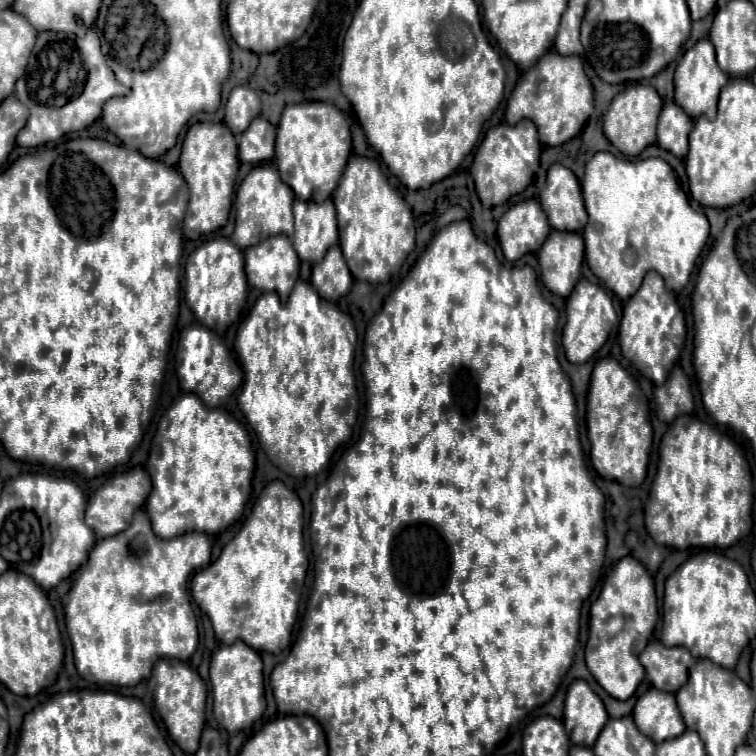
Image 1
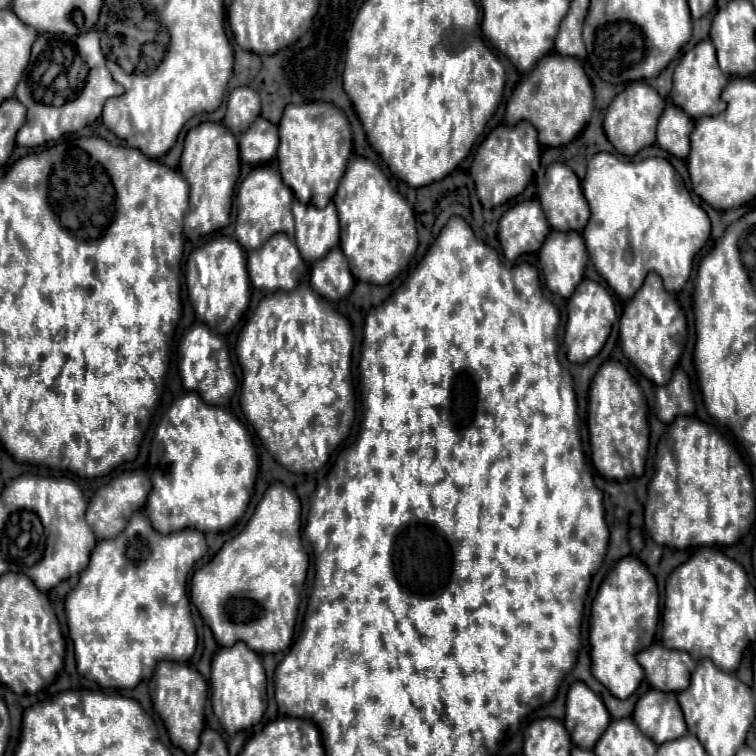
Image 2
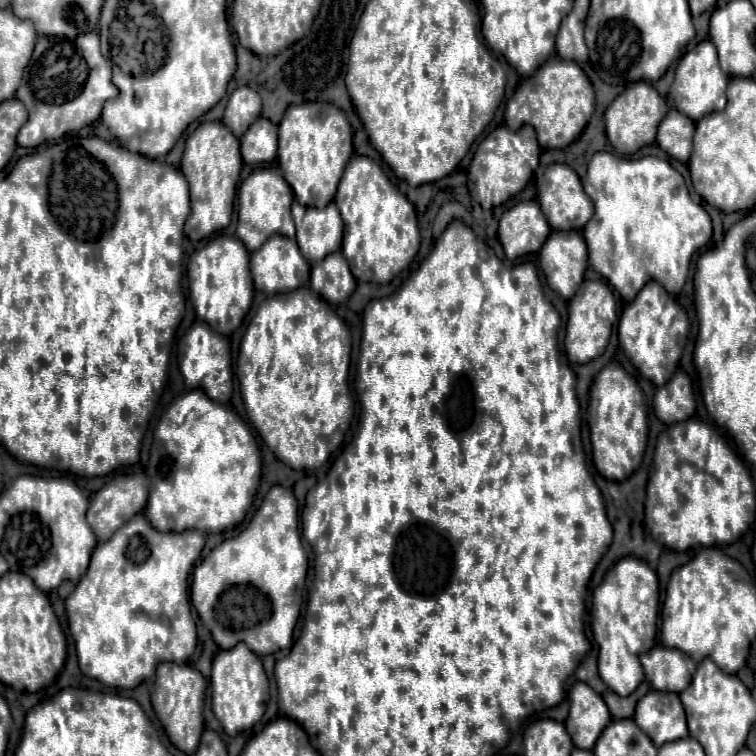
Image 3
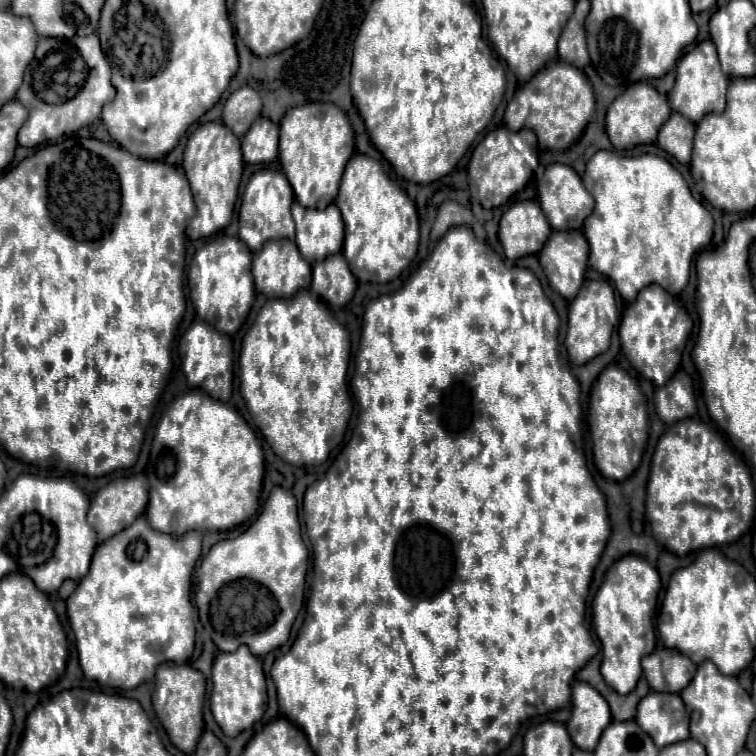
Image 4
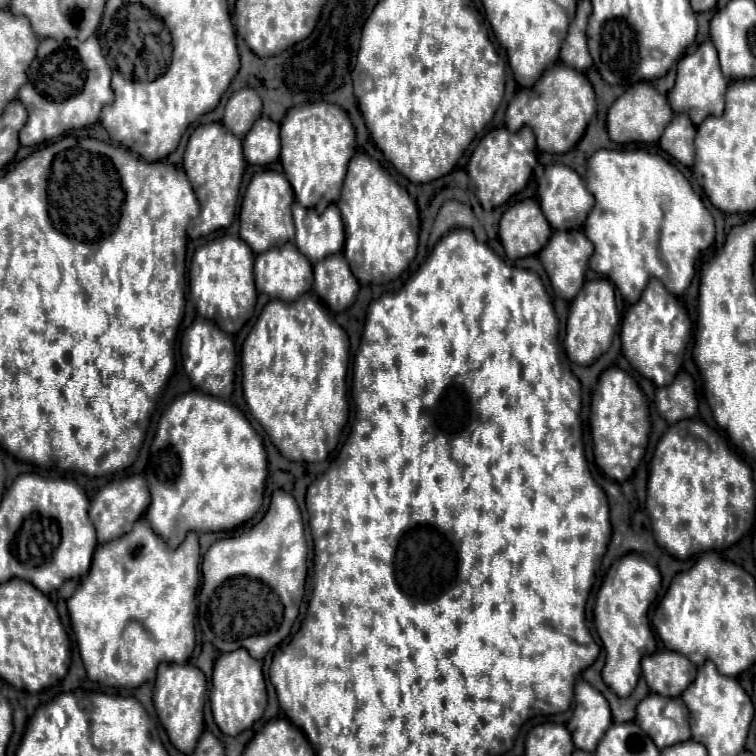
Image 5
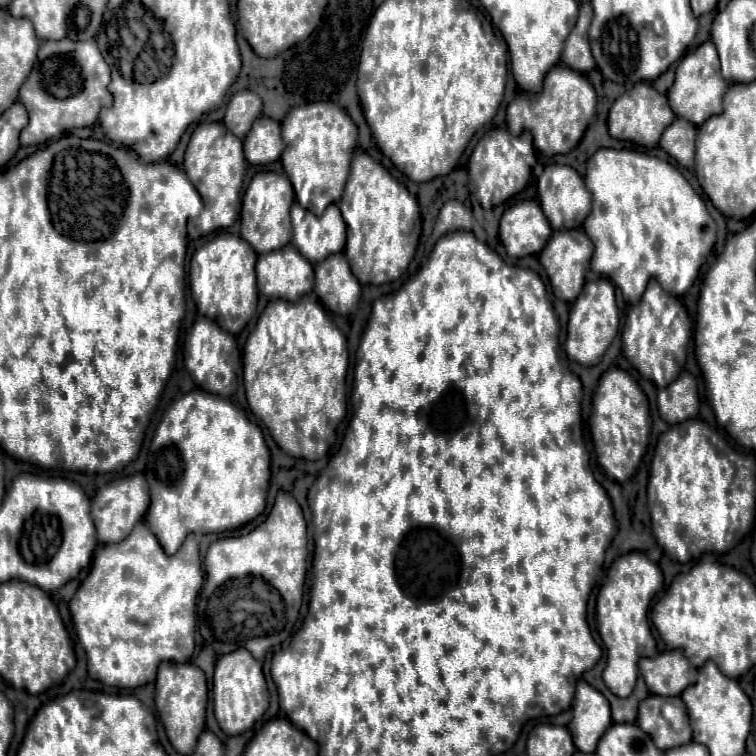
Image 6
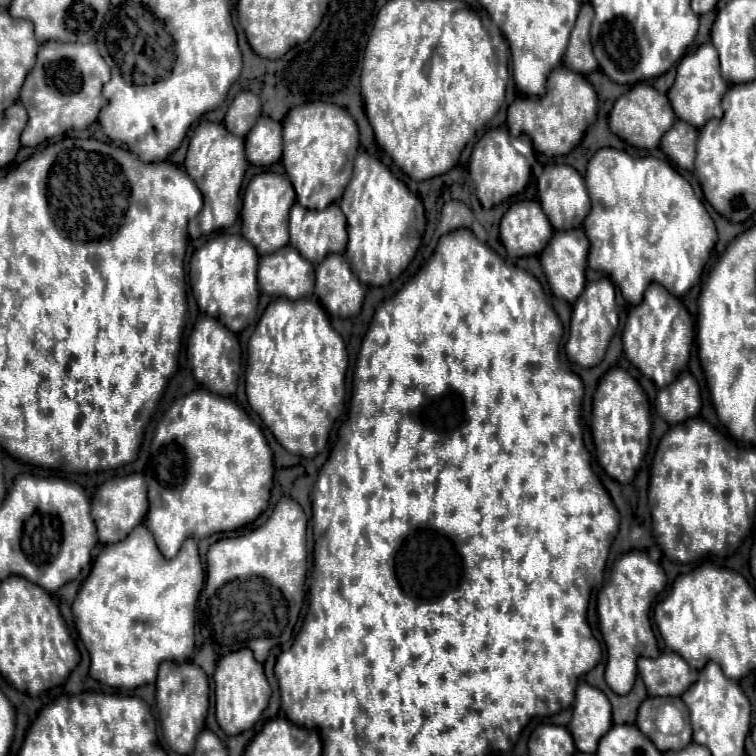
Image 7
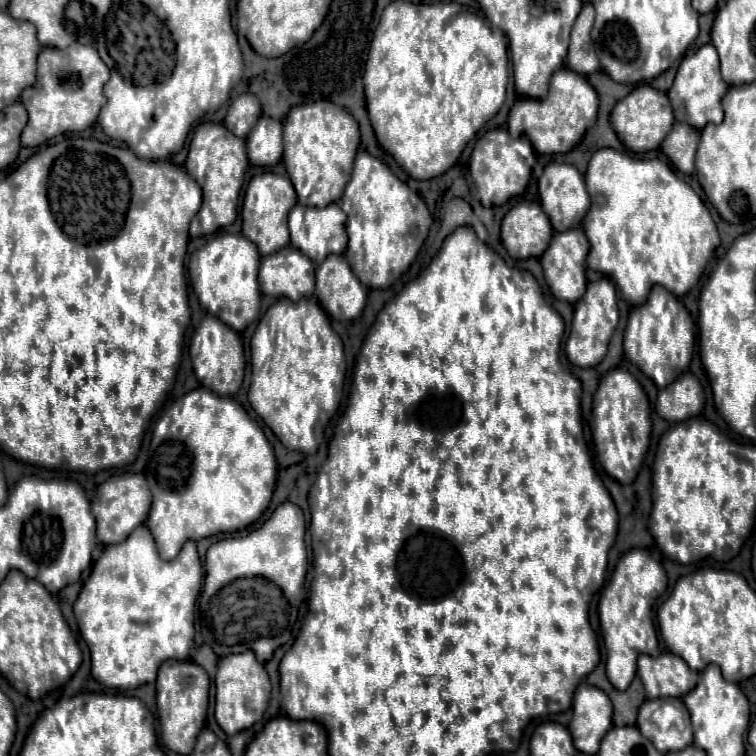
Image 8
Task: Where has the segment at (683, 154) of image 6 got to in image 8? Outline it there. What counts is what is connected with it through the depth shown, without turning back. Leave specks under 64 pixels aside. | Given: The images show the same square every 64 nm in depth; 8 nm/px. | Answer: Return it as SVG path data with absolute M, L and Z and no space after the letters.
M676 122L672 132L662 142L662 152L670 158L670 162L684 174L694 172L694 156L700 132L688 124Z

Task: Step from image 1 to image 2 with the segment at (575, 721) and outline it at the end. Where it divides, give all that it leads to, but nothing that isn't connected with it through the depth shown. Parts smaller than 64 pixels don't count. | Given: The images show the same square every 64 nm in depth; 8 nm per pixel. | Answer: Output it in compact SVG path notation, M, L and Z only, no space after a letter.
M574 682L566 696L564 718L564 726L568 728L572 742L578 748L592 750L608 722L610 714L600 696L596 696L584 682Z

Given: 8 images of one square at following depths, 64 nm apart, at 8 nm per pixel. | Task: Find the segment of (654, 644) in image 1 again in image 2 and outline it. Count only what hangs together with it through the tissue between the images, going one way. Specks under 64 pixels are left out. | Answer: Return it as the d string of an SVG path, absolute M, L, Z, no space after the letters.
M652 644L638 652L636 658L646 672L646 680L662 692L682 692L688 688L690 674L696 662L688 652L670 650L662 644Z

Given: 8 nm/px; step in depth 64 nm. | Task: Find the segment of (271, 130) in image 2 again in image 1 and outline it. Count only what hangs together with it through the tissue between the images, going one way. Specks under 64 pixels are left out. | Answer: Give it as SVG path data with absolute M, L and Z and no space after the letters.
M260 116L252 120L252 124L240 136L238 144L240 162L256 164L270 160L274 156L274 138L276 138L276 128L268 120Z

